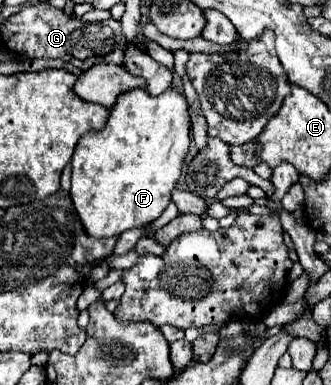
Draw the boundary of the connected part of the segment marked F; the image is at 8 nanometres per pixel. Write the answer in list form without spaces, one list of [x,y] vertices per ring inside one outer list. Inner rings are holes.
[[[173,85],[171,89],[167,89],[167,93],[161,93],[159,97],[151,97],[145,89],[131,89],[127,93],[121,93],[117,97],[117,103],[111,107],[111,113],[109,113],[109,121],[105,125],[105,129],[101,133],[91,133],[91,135],[85,135],[75,153],[73,153],[73,159],[71,159],[71,165],[73,165],[73,175],[71,175],[71,199],[73,199],[73,205],[85,225],[85,231],[91,235],[91,237],[113,237],[113,235],[121,235],[123,231],[127,229],[135,229],[135,227],[143,227],[151,221],[155,221],[167,207],[167,203],[171,201],[171,191],[175,189],[177,185],[177,179],[181,177],[181,171],[183,171],[183,161],[189,153],[189,145],[191,145],[191,127],[193,127],[193,121],[191,121],[191,105],[187,101],[185,95],[181,95]]]

